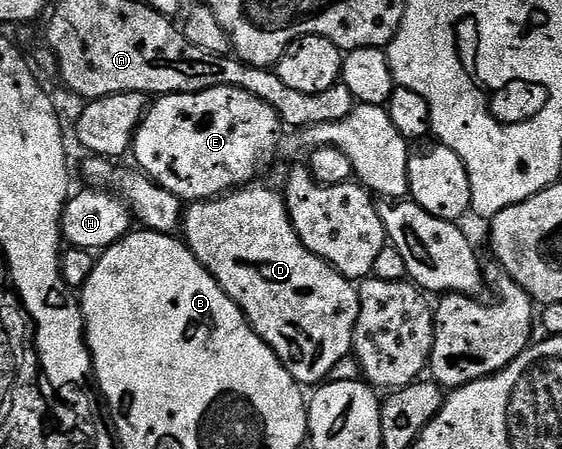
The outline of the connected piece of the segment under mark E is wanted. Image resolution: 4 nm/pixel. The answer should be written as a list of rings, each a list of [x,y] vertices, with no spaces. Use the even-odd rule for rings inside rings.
[[[218,86],[217,88],[202,90],[201,92],[172,92],[168,96],[161,96],[153,99],[151,103],[149,103],[148,110],[144,113],[144,120],[138,126],[136,136],[132,140],[130,152],[131,155],[136,155],[134,164],[139,171],[151,178],[155,184],[160,185],[160,187],[166,190],[170,190],[170,194],[179,196],[181,201],[199,202],[202,200],[214,200],[227,193],[251,185],[253,181],[255,181],[252,179],[254,179],[263,168],[271,166],[272,159],[276,156],[276,147],[280,144],[280,128],[282,129],[282,121],[279,114],[275,112],[269,104],[262,102],[260,98],[241,88]]]

